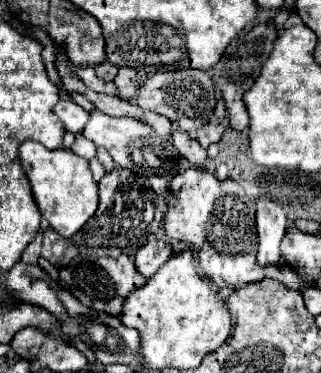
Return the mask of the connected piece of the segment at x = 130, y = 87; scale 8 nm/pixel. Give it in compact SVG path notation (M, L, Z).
M120 67L116 79L114 79L116 87L118 87L118 97L120 99L132 99L140 87L140 79L138 79L138 69L130 69L130 67Z

